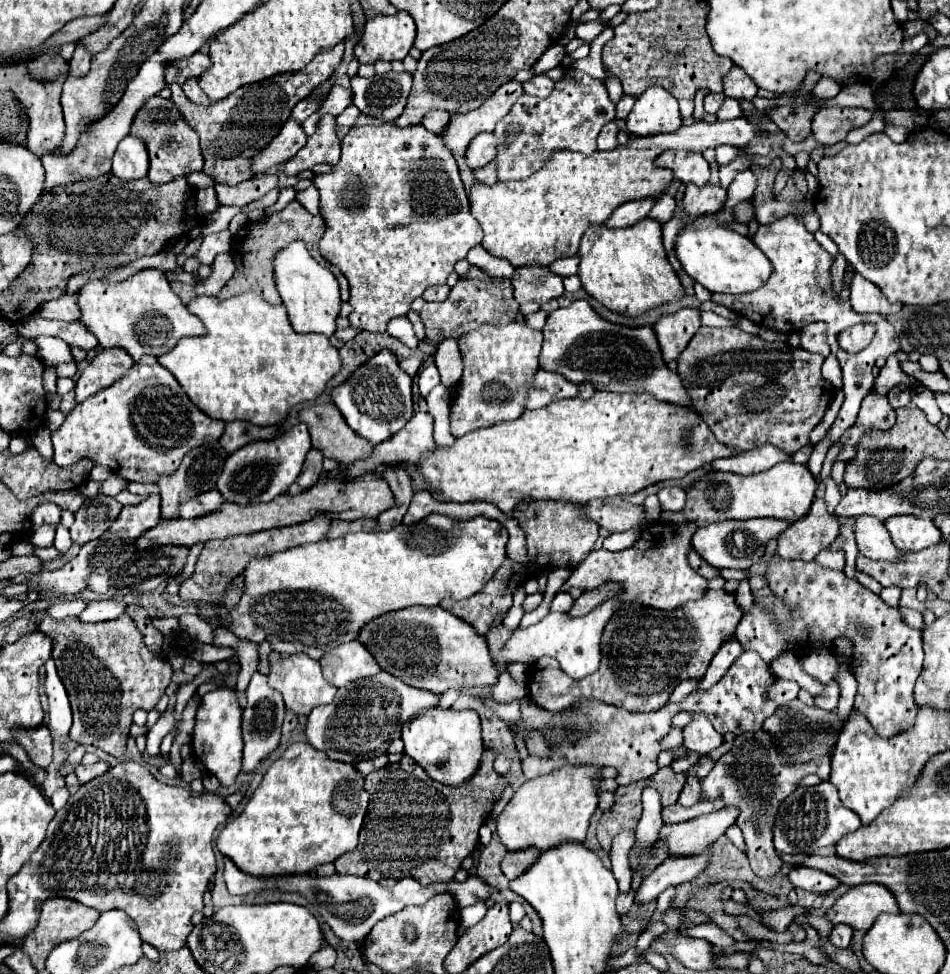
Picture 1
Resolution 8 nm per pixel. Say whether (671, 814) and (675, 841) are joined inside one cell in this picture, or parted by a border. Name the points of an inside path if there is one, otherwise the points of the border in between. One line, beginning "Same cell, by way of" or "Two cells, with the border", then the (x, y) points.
Two cells, with the border (665, 825), (684, 823), (684, 821), (690, 821), (690, 819), (707, 815), (708, 813), (715, 813), (719, 811), (721, 806)

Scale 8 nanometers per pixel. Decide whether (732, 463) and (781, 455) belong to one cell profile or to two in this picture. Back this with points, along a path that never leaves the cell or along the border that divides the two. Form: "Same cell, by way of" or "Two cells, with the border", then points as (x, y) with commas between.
Same cell, by way of (757, 460)

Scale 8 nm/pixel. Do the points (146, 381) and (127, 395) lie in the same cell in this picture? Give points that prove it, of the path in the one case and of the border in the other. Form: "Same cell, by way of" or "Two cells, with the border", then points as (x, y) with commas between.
Same cell, by way of (136, 389)

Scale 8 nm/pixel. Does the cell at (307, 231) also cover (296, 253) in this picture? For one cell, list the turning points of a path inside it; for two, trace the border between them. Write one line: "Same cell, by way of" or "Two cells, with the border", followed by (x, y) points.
Two cells, with the border (282, 303), (280, 294), (276, 289), (275, 277), (273, 276), (273, 258), (281, 248), (295, 240), (304, 241), (314, 259), (336, 276), (339, 288)

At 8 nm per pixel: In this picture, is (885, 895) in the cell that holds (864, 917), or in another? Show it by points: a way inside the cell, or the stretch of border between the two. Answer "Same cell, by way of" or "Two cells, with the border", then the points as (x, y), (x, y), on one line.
Same cell, by way of (875, 908)

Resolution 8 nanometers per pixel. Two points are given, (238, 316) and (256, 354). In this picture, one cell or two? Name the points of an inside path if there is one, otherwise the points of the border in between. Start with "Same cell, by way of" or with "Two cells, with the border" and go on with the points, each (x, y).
Same cell, by way of (249, 335)

